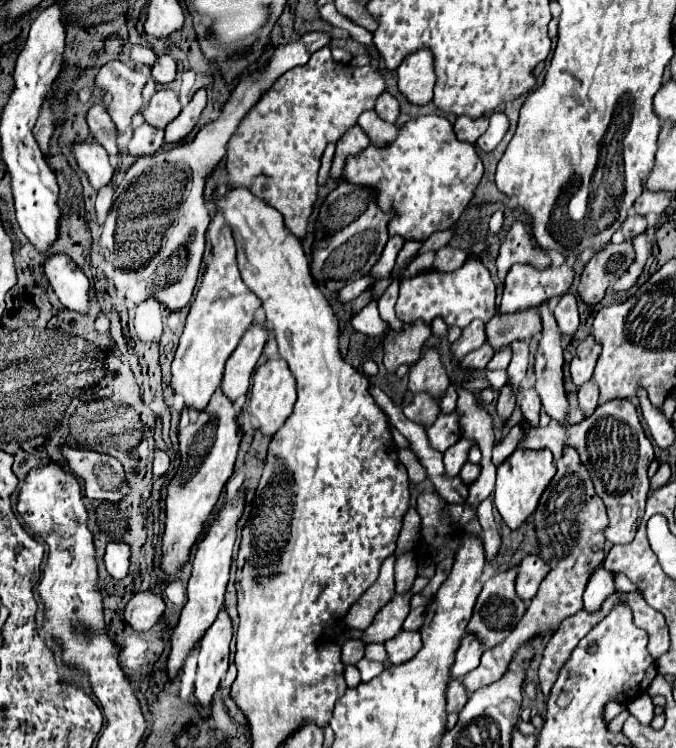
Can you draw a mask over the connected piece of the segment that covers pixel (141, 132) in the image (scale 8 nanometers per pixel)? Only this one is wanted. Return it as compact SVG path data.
M142 124L134 130L134 136L130 140L130 154L132 156L148 156L156 154L164 146L164 130L150 128L150 124Z

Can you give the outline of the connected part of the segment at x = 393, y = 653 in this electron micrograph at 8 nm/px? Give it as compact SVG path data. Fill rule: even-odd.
M400 632L396 634L392 640L388 640L384 644L386 652L388 652L388 662L390 664L402 664L408 662L410 658L416 656L416 652L420 650L420 634L418 632Z

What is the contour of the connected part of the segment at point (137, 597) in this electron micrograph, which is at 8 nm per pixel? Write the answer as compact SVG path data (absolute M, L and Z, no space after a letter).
M144 592L144 594L134 594L132 600L126 606L126 620L132 624L134 630L150 630L164 614L164 600L160 594L154 592Z

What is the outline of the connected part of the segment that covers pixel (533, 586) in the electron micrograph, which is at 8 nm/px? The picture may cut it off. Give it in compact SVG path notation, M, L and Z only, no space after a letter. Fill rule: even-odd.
M532 554L526 556L518 568L518 578L516 578L516 592L524 602L530 602L532 596L538 592L540 580L548 574L548 562L542 560L542 556Z

